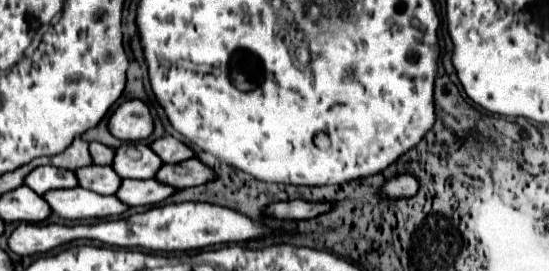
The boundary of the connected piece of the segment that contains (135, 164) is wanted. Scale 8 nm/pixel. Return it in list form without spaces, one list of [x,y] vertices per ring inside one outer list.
[[[124,143],[116,149],[112,169],[122,177],[130,179],[152,179],[160,169],[162,159],[142,143]]]

